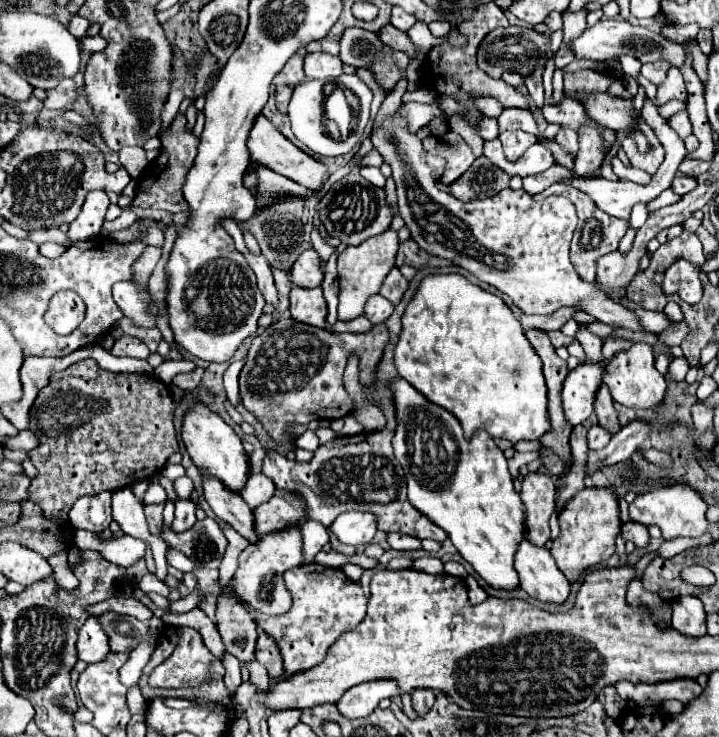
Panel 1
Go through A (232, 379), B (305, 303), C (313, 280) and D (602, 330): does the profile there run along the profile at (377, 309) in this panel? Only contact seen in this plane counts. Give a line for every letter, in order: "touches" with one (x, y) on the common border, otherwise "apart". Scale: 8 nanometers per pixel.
A: apart
B: apart
C: apart
D: apart

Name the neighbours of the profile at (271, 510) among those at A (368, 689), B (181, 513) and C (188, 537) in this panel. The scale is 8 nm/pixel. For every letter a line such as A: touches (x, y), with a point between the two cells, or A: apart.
A: apart
B: apart
C: apart

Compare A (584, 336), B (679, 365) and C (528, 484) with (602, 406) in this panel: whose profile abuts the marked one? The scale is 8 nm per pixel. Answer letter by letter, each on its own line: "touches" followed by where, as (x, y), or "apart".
A: apart
B: apart
C: apart

